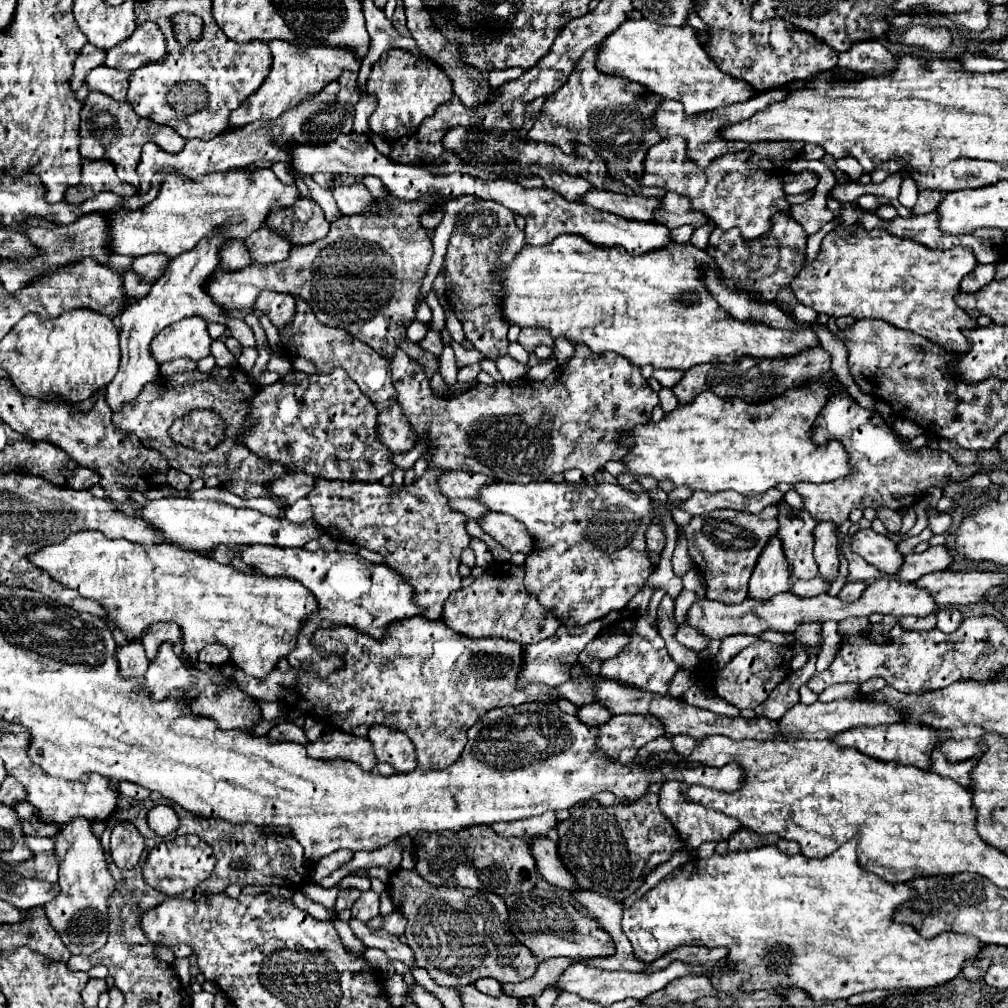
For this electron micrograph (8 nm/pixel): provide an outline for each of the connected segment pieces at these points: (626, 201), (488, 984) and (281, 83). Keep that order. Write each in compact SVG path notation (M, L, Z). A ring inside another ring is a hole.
M592 188L584 196L584 204L602 210L612 212L626 220L640 220L640 222L654 222L654 212L660 208L658 198L642 198L642 196L626 196L606 190Z
M480 980L480 982L474 984L474 988L480 990L480 992L484 992L484 994L488 994L488 996L498 996L498 994L502 994L500 982L496 982L496 980Z
M272 40L272 68L266 76L264 84L228 116L228 128L242 128L256 120L276 120L282 112L294 108L298 102L306 100L308 96L320 92L328 82L336 80L342 72L358 72L360 60L342 48L328 48L328 46L312 46L300 50L294 44L286 44L284 40Z

